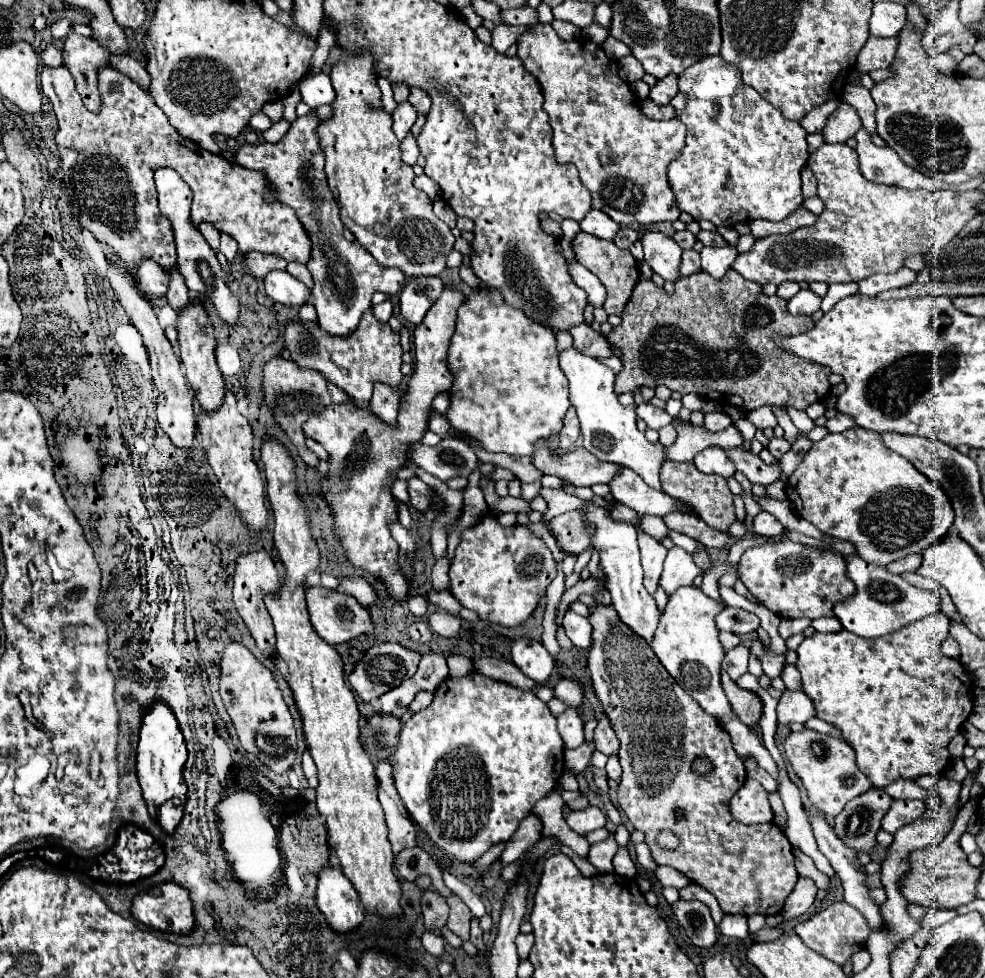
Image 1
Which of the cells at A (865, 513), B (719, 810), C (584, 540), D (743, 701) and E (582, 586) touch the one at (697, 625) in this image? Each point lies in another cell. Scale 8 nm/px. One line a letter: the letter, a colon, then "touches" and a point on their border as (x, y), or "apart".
A: apart
B: touches (678, 683)
C: apart
D: touches (730, 705)
E: apart

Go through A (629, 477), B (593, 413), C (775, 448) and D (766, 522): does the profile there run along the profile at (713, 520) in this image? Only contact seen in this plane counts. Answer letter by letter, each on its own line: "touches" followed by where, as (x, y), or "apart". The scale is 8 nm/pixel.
A: touches (679, 499)
B: touches (659, 472)
C: apart
D: apart

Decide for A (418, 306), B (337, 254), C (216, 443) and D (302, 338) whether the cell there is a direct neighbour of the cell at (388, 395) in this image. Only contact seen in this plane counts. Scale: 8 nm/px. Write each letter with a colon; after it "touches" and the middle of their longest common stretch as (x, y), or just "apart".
A: apart
B: apart
C: apart
D: touches (382, 383)

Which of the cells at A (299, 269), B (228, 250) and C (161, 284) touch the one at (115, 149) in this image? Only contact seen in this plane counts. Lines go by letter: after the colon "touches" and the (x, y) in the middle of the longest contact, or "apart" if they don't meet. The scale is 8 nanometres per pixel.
A: touches (298, 261)
B: touches (233, 239)
C: touches (154, 260)

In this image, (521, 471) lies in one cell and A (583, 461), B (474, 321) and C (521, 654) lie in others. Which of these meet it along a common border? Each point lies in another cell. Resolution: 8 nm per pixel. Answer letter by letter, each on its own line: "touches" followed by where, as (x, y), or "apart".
A: touches (535, 466)
B: touches (498, 452)
C: apart

